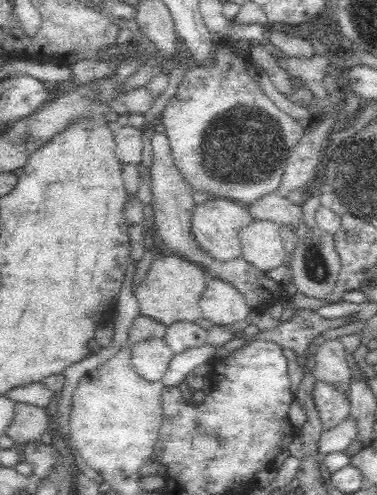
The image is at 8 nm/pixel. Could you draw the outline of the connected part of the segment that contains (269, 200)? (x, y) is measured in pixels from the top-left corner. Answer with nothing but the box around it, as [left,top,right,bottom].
[245,192,303,229]

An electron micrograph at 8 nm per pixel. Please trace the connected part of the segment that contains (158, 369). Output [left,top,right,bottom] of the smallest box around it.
[130,337,174,382]

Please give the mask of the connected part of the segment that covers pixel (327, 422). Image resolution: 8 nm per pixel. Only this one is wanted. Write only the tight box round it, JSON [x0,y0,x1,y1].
[312,380,350,429]

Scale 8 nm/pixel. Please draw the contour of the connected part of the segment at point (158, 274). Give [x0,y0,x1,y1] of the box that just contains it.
[133,255,208,326]

